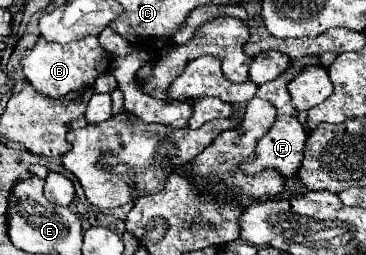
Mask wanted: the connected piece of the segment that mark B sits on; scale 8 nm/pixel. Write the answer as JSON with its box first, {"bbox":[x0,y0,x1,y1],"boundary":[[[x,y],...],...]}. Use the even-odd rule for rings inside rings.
{"bbox":[23,37,111,97],"boundary":[[[43,37],[35,43],[31,53],[23,59],[23,73],[27,81],[41,93],[49,97],[63,97],[71,91],[79,91],[81,87],[91,87],[95,79],[103,73],[109,73],[111,53],[107,53],[97,37],[83,37],[79,41],[71,41],[67,45],[47,43]]]}

